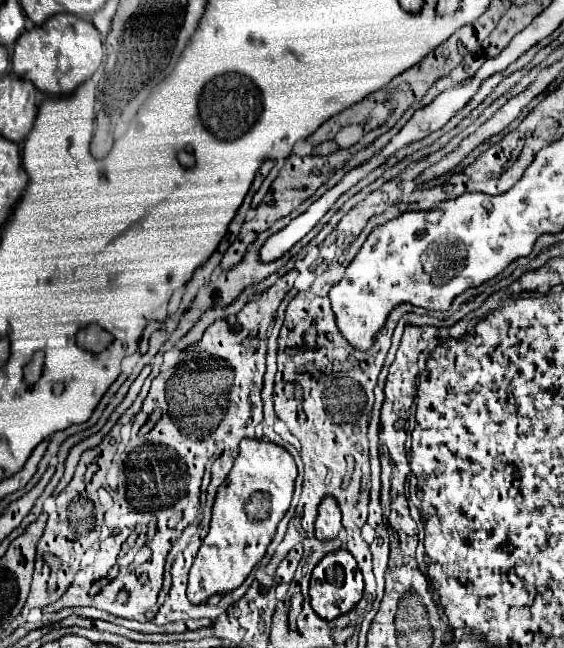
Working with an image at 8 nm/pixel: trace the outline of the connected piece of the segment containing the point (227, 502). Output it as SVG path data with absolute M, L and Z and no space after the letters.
M242 440L240 444L240 454L226 478L226 484L222 484L218 488L216 494L216 502L212 508L212 522L210 522L210 532L204 538L192 570L190 570L190 580L188 580L188 600L192 604L202 604L206 602L210 596L214 594L226 594L236 590L252 572L252 568L260 562L260 558L264 556L270 540L274 538L276 526L278 522L284 518L290 500L292 500L292 492L294 492L294 480L296 480L296 464L294 458L278 444L270 444L270 442L262 442L262 440Z

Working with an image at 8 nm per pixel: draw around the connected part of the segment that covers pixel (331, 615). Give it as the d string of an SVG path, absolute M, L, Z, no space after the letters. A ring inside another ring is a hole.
M346 550L332 552L324 556L322 562L312 572L312 580L310 580L312 610L324 620L334 620L350 612L358 604L358 600L362 598L362 590L364 590L364 580L362 580L362 574L358 570L354 556L350 556Z

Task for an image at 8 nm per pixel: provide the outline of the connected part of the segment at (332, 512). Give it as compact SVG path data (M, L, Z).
M324 498L320 508L318 508L318 518L316 518L316 538L318 540L332 540L338 536L342 530L340 522L340 508L334 500Z

